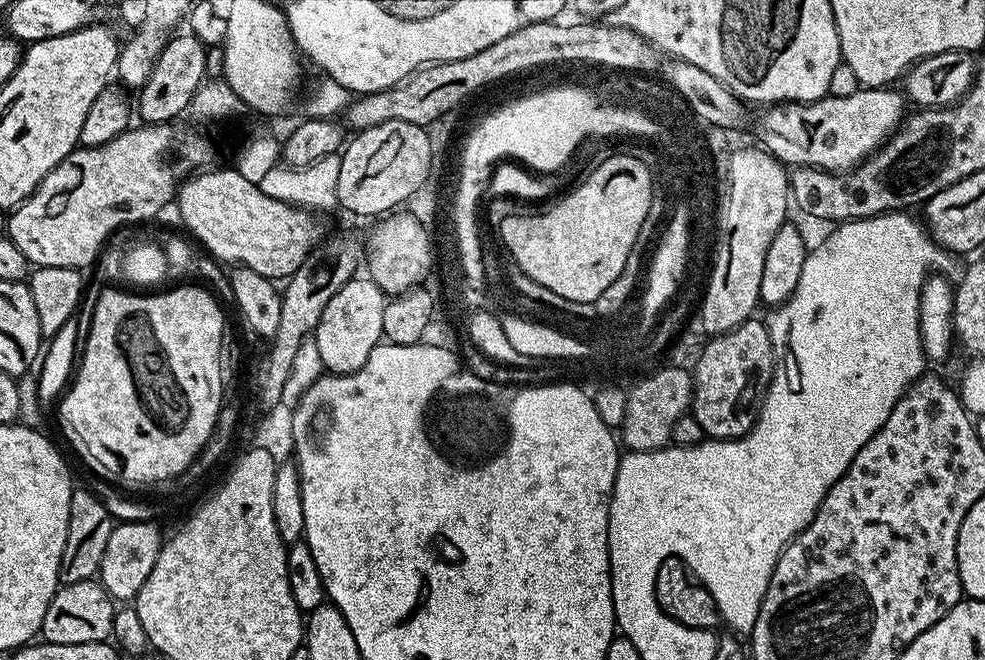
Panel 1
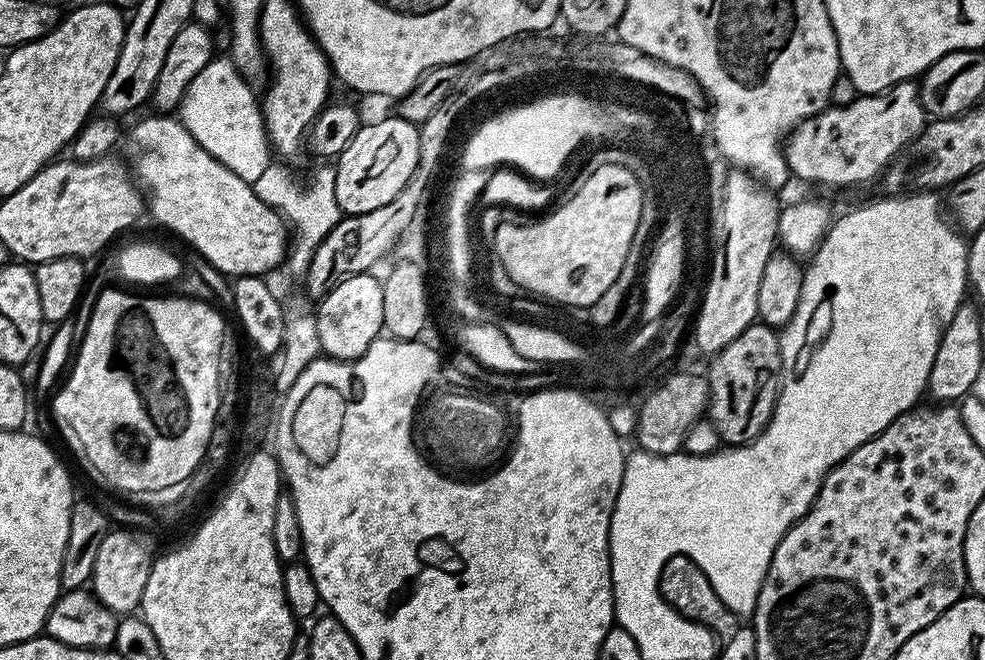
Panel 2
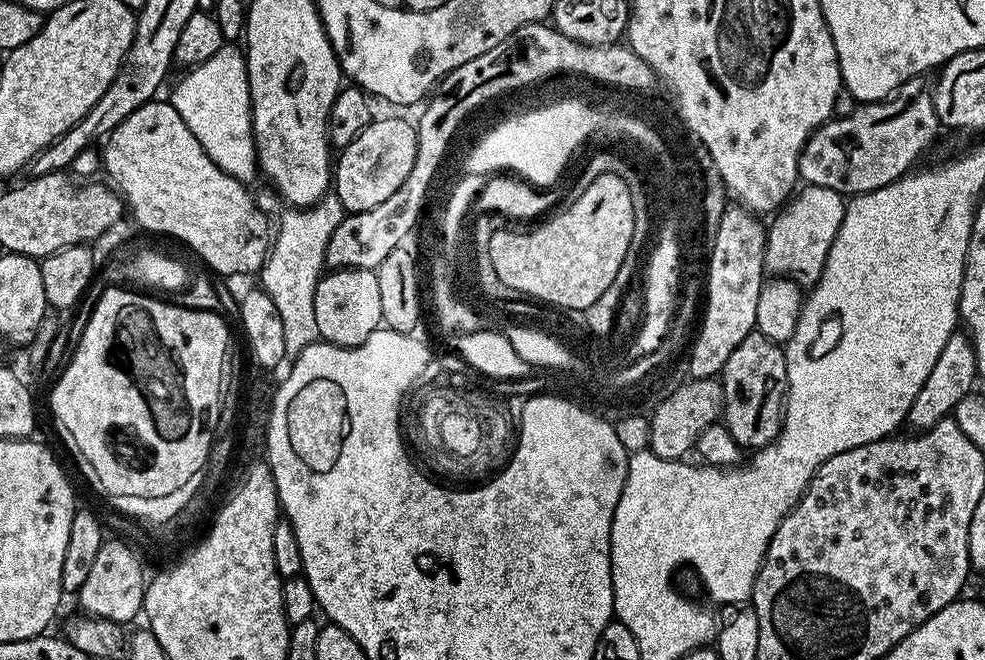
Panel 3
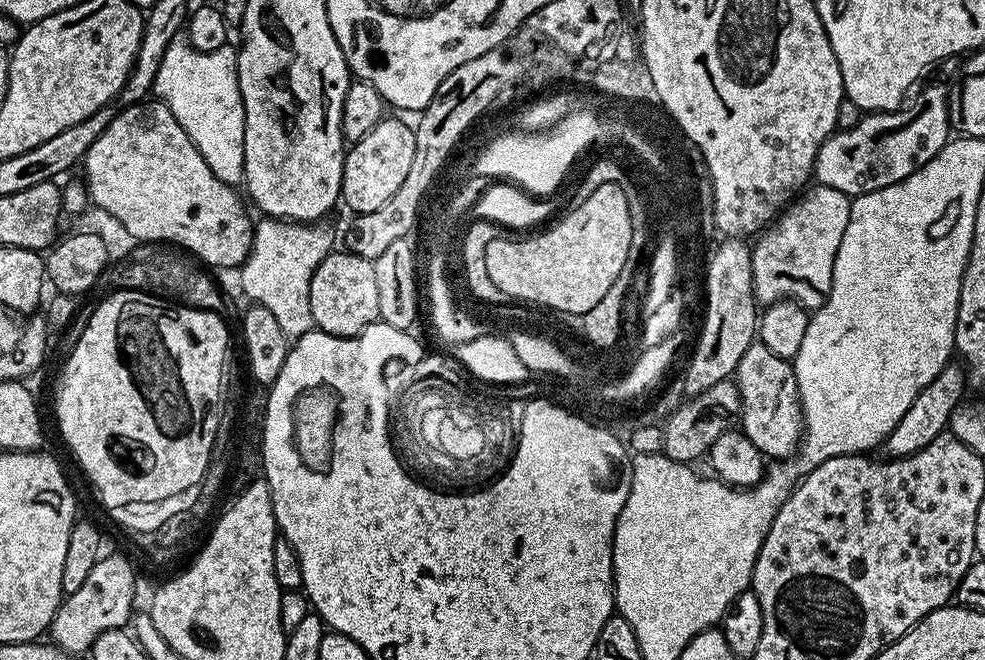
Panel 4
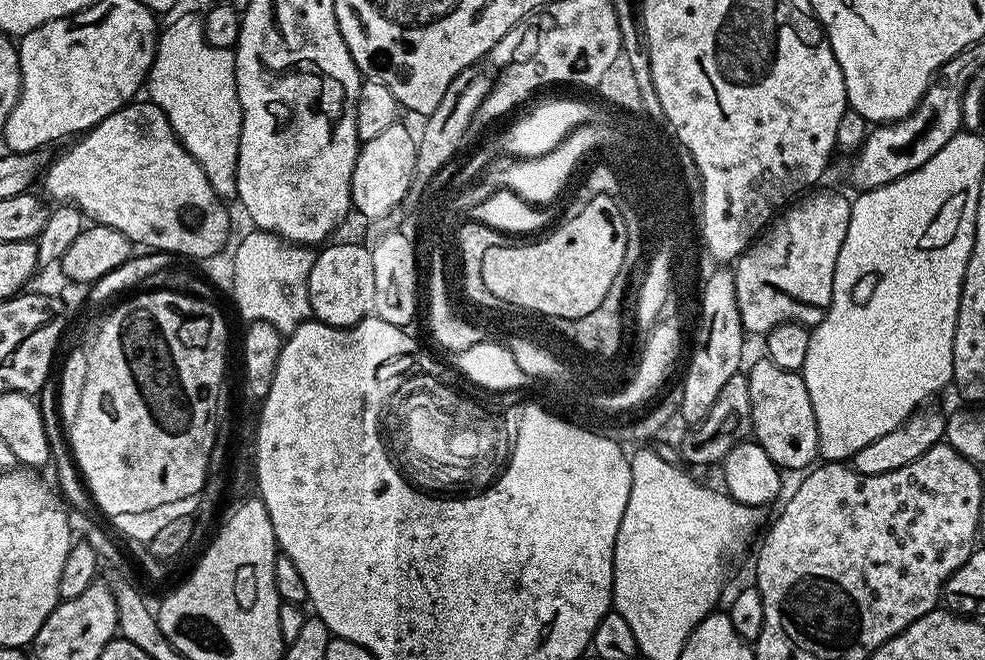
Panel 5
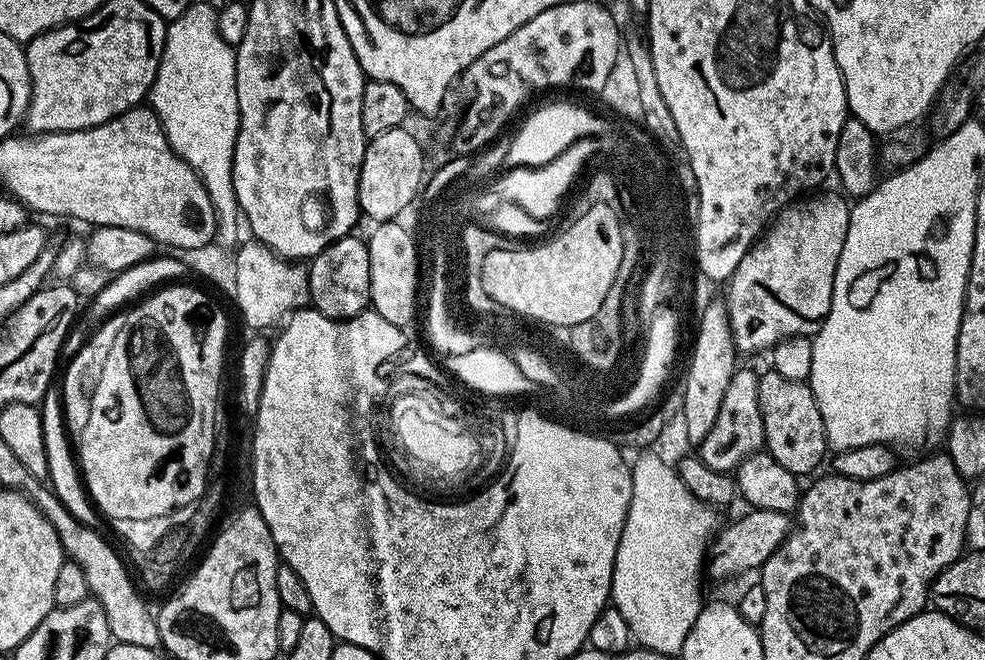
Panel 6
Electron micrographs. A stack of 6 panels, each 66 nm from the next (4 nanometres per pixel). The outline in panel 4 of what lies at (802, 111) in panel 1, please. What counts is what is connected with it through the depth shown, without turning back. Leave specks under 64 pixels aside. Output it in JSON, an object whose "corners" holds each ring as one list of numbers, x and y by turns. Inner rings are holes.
{"corners":[[928,84,922,88,911,97,912,105,910,100,907,106,901,106,895,112,869,112,861,115,854,126,839,129,827,136,812,167,815,183,821,188,842,190,842,194,855,198,886,186,894,186,894,182,902,182,902,178,914,174,916,168,930,162,930,158,934,158,934,154,938,154,938,150,942,150,942,146,950,139,948,88,940,84]]}

